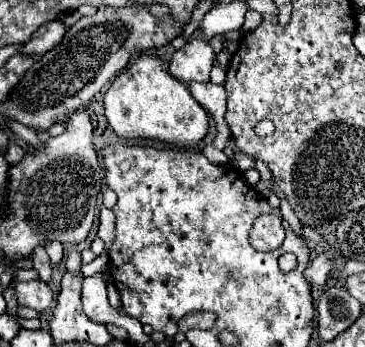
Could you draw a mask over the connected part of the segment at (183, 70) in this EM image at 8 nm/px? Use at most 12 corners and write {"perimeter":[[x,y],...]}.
{"perimeter":[[191,39],[173,53],[169,73],[185,83],[209,81],[213,49]]}

